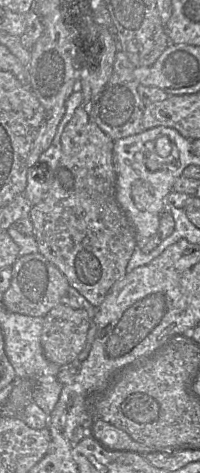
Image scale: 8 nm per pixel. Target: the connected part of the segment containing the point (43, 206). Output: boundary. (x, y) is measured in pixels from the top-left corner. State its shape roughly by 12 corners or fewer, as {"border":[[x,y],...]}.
{"border":[[119,50],[96,66],[62,156],[29,213],[38,252],[95,307],[137,246],[116,199],[114,140],[94,104]]}

